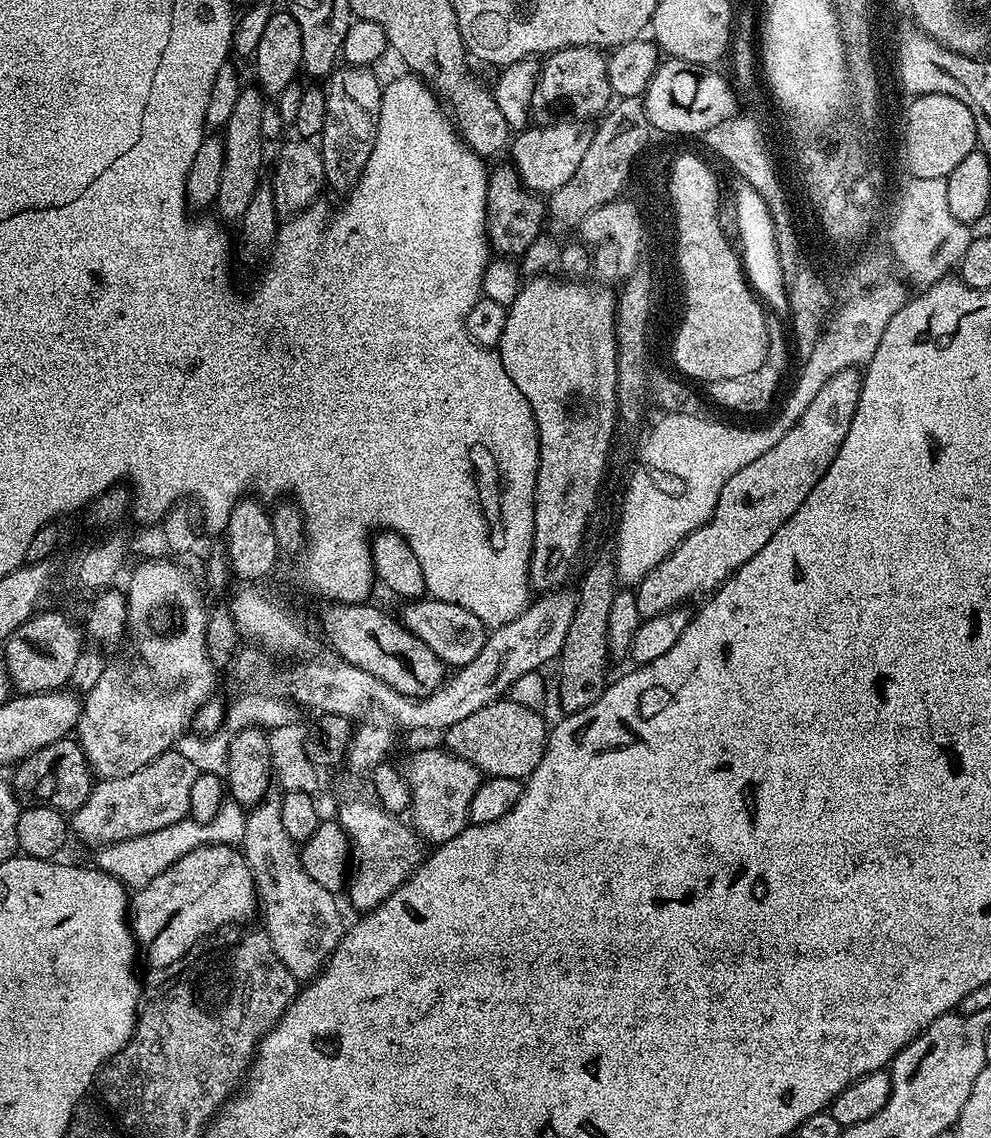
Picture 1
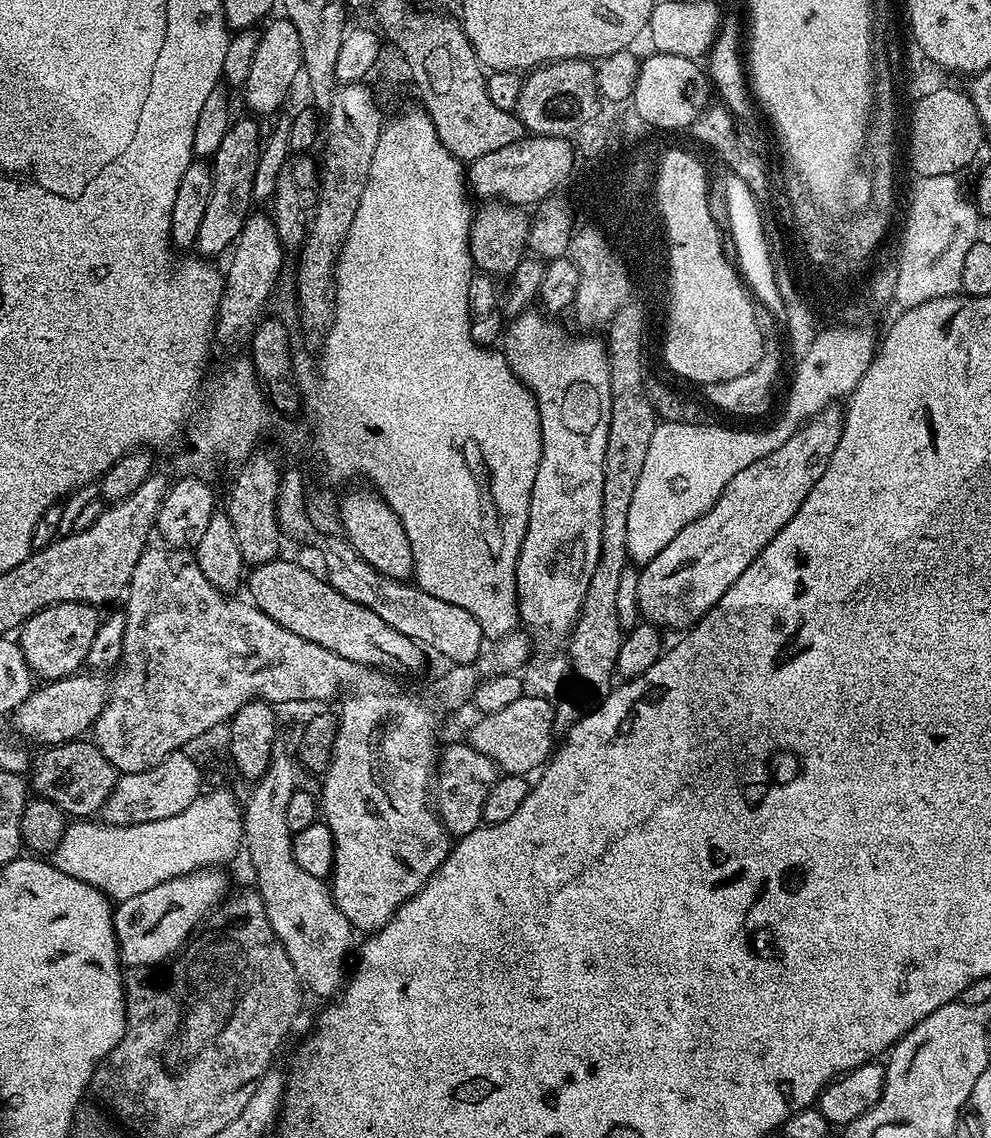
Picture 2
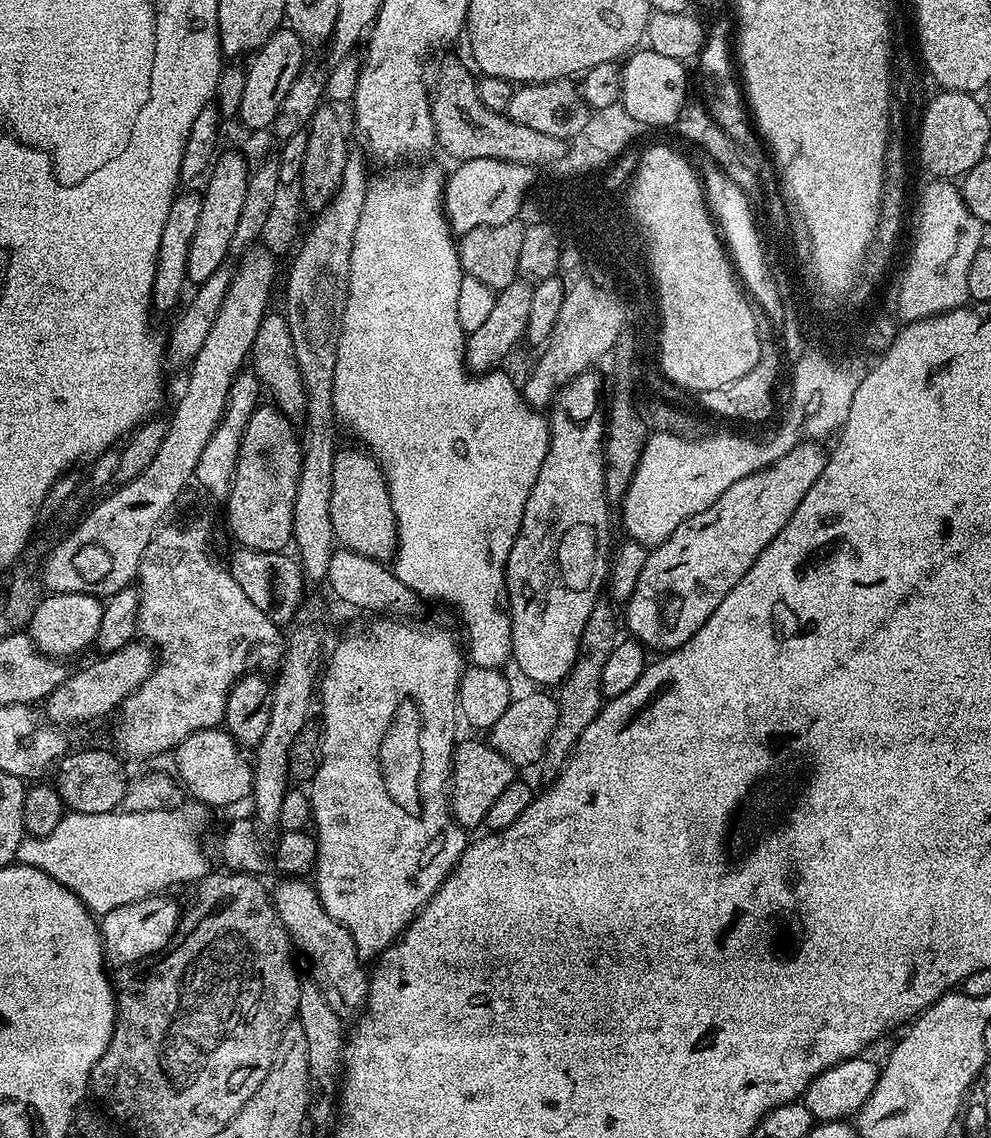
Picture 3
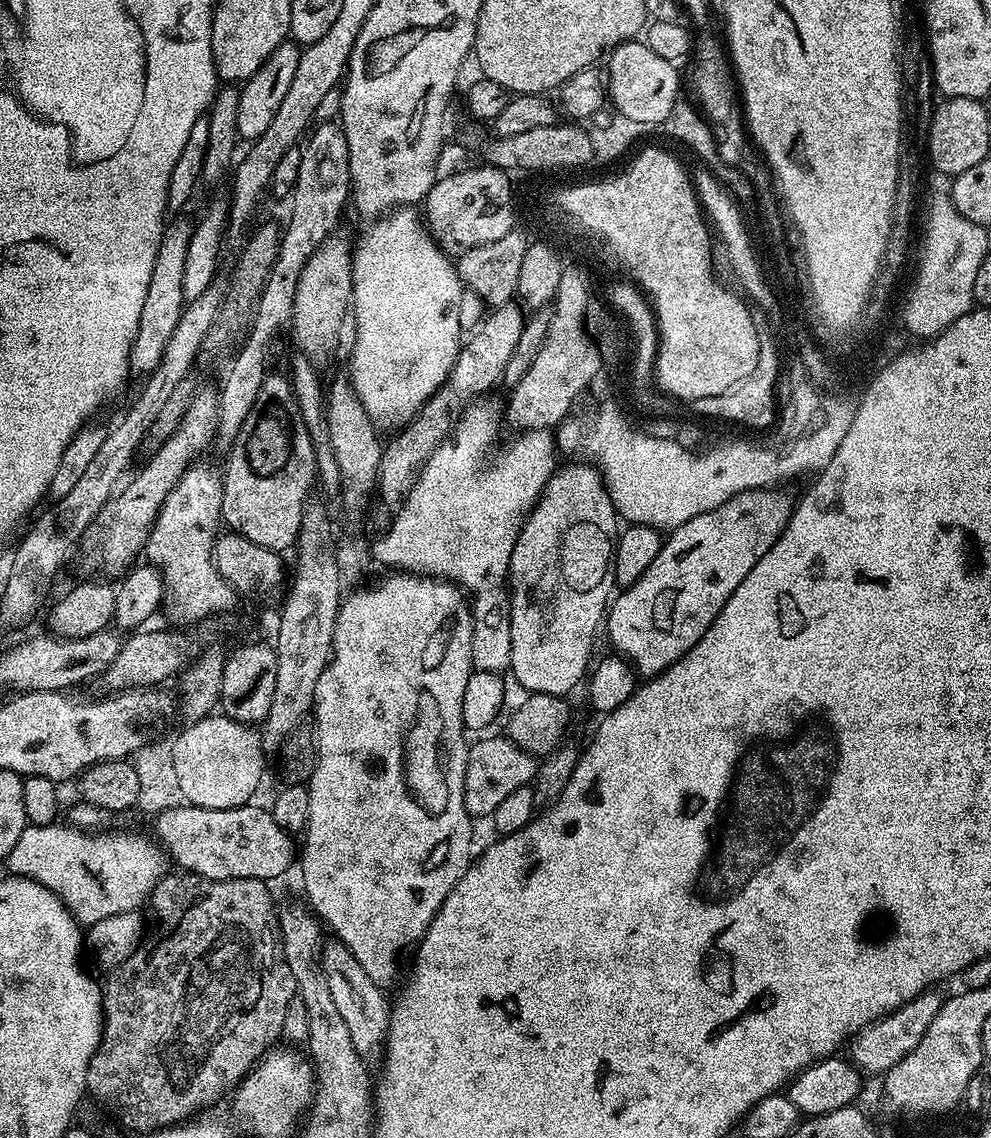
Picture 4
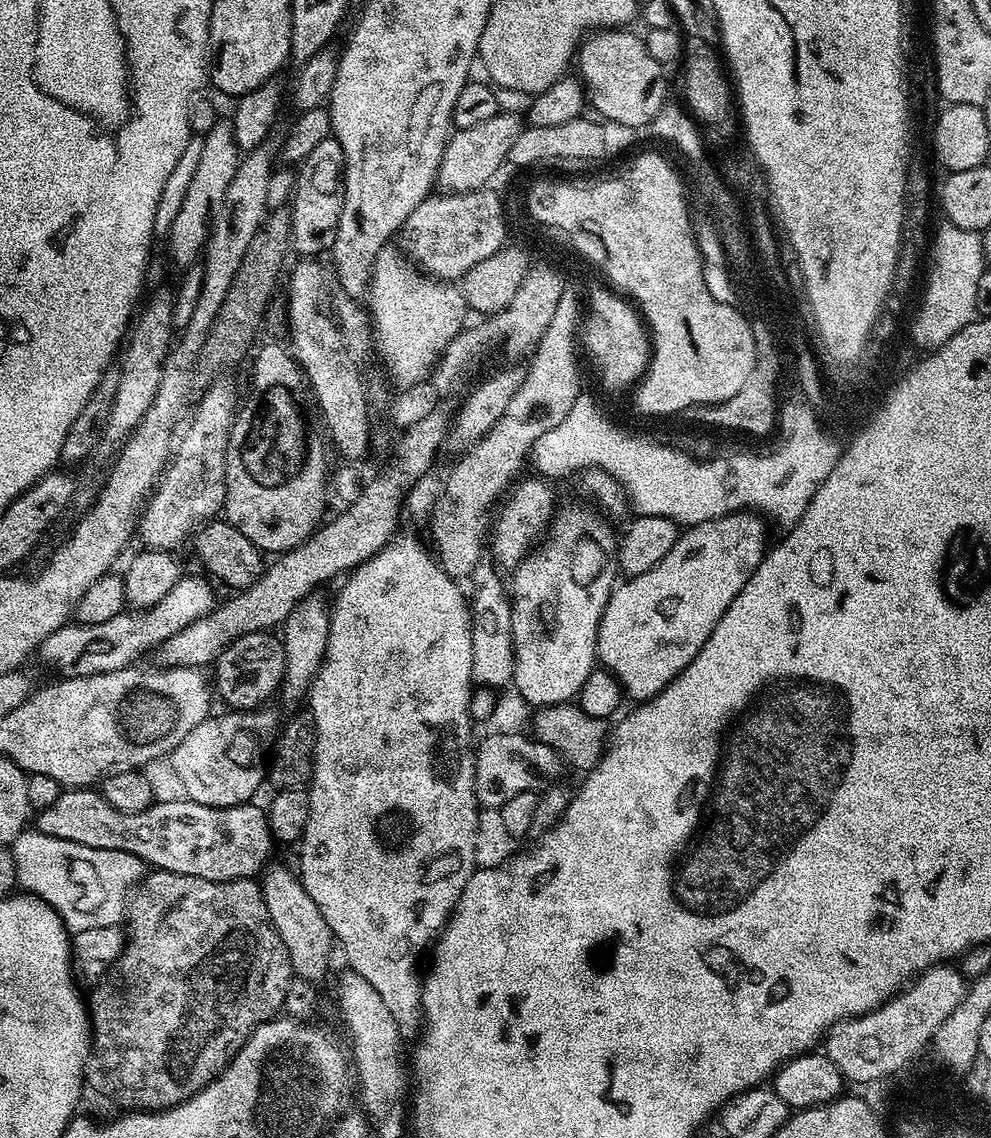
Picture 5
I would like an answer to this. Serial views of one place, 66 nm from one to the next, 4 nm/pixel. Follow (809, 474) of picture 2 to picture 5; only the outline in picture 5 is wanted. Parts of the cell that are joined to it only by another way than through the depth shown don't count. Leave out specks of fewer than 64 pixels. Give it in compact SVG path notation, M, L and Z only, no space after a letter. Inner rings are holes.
M745 510L729 512L726 516L685 527L670 554L666 554L666 558L662 558L654 570L646 570L646 574L630 576L617 583L600 619L596 654L599 663L615 676L627 699L629 696L632 702L651 700L679 672L690 666L698 650L702 650L706 638L714 634L714 626L718 626L730 602L738 598L742 586L746 586L750 574L754 574L762 562L770 544L767 526L763 515Z

